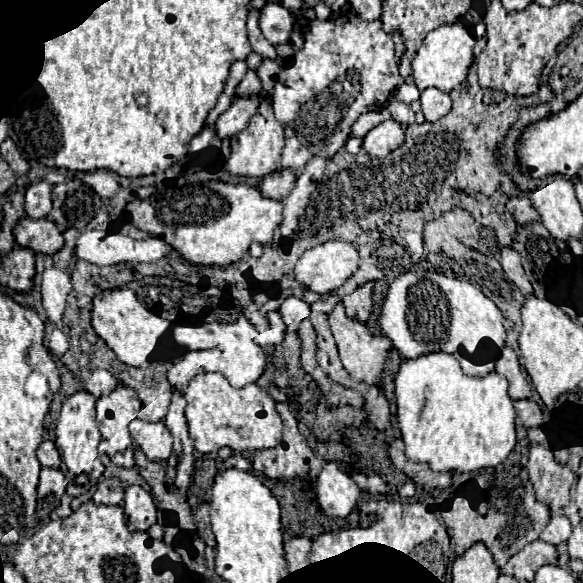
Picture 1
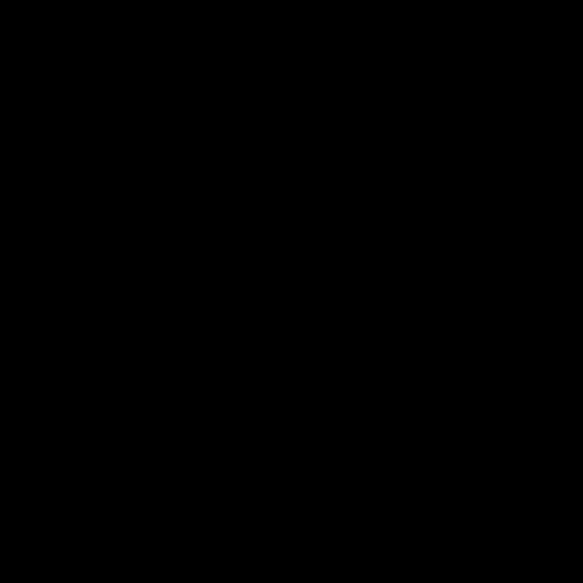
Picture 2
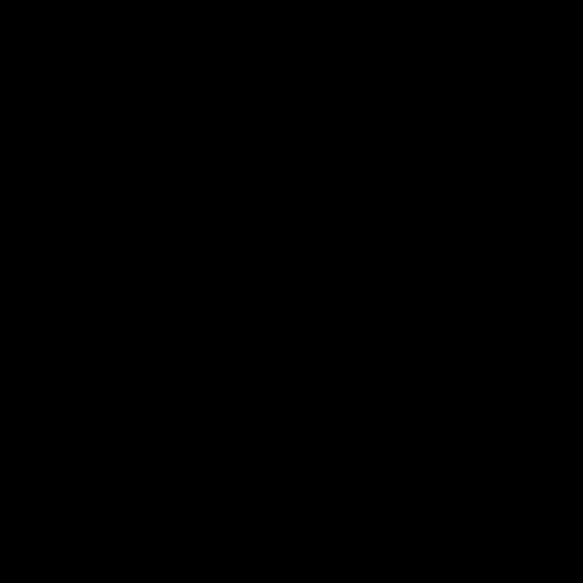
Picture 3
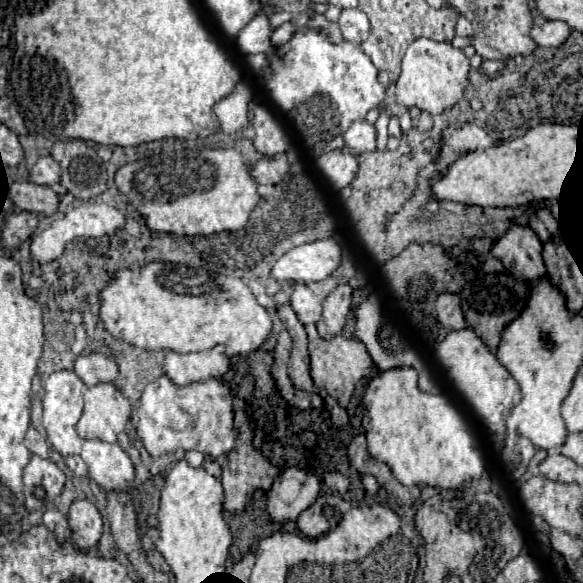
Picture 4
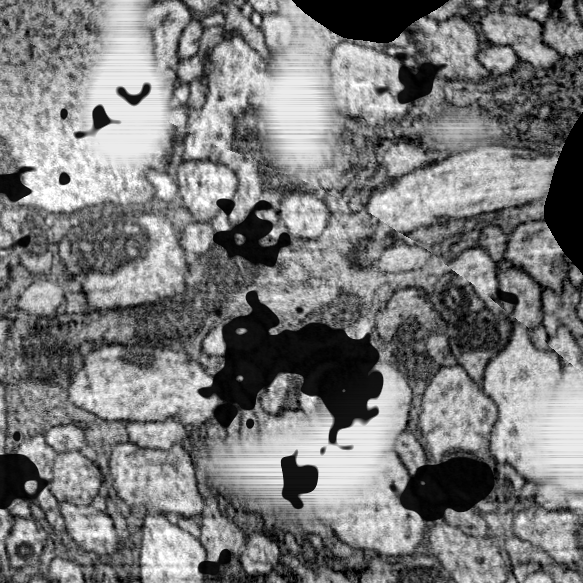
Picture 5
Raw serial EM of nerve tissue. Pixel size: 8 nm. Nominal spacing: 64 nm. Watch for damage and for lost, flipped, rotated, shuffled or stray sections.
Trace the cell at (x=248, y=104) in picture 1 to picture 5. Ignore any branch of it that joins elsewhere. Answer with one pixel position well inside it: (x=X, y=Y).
(x=198, y=145)

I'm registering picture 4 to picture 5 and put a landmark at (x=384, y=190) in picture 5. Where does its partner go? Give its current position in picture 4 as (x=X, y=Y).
(x=438, y=167)

